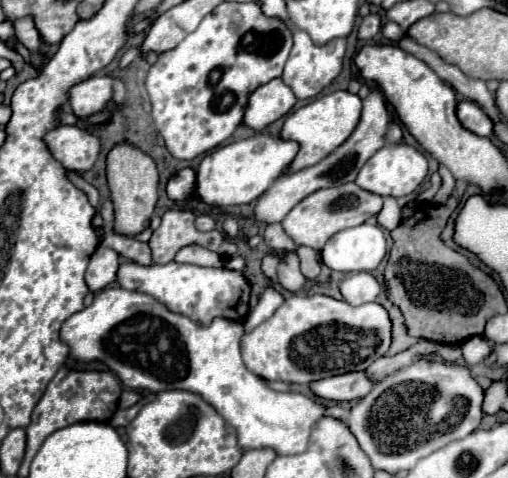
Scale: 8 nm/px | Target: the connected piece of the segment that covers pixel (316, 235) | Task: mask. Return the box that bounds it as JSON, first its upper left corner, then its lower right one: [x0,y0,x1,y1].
[281,183,383,251]

